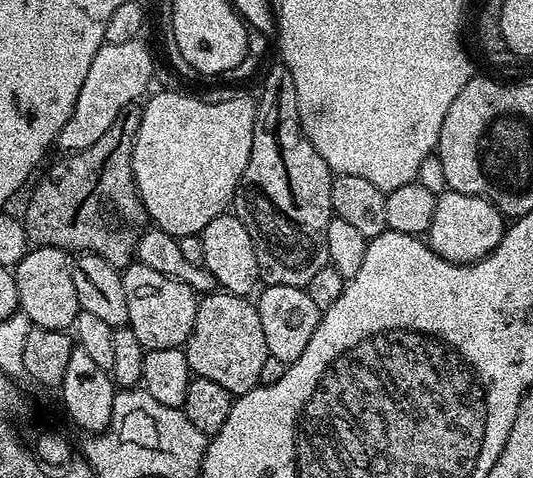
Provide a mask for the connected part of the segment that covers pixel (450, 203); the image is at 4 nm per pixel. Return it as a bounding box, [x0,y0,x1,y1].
[428,191,504,265]

